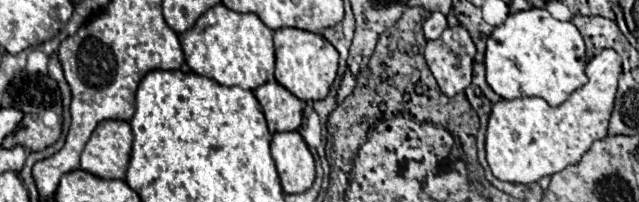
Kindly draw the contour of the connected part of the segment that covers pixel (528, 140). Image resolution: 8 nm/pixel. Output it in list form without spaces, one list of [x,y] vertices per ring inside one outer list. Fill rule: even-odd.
[[[604,50],[586,64],[588,82],[560,106],[550,106],[542,98],[496,102],[486,130],[486,158],[492,174],[498,180],[530,184],[576,164],[592,142],[606,138],[620,72],[622,58],[612,50]]]

